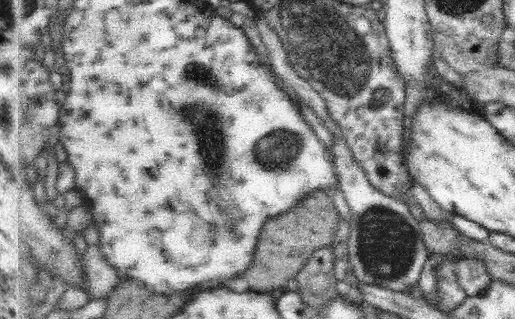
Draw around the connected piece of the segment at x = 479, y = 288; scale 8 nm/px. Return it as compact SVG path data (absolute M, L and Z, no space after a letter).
M479 259L457 261L458 282L469 297L481 295L492 285L492 277L488 269Z

